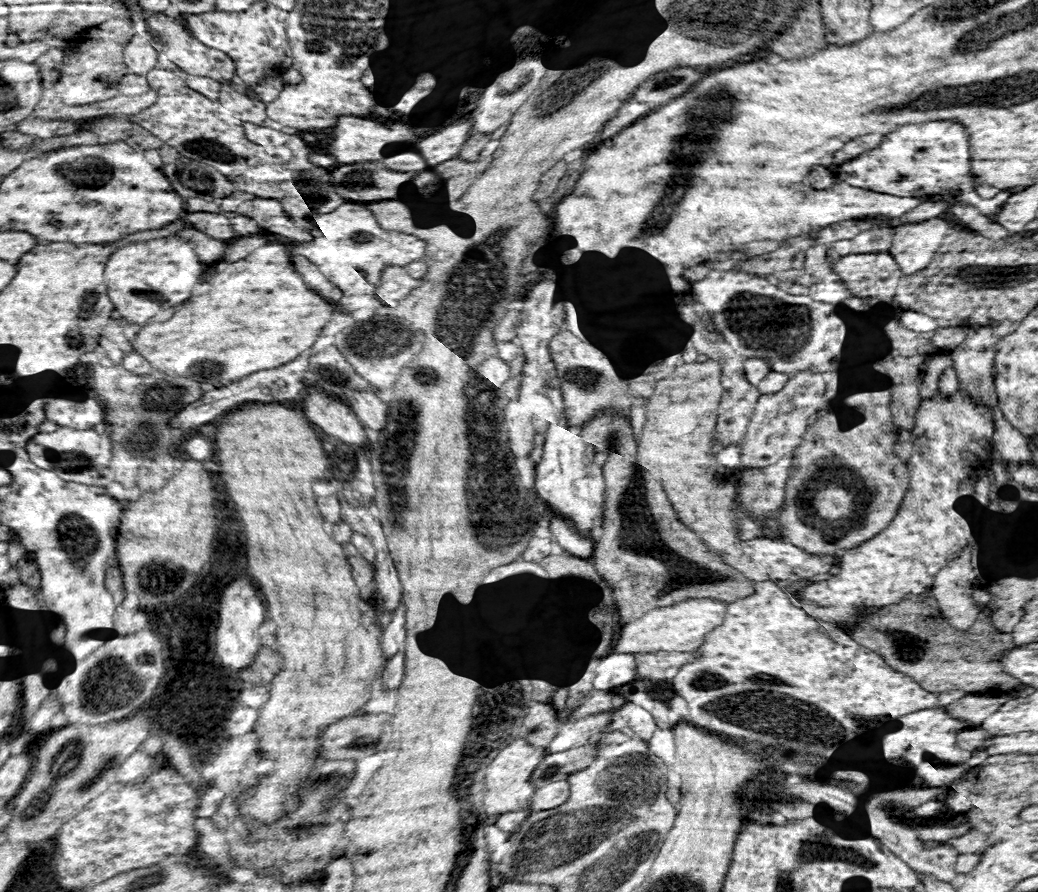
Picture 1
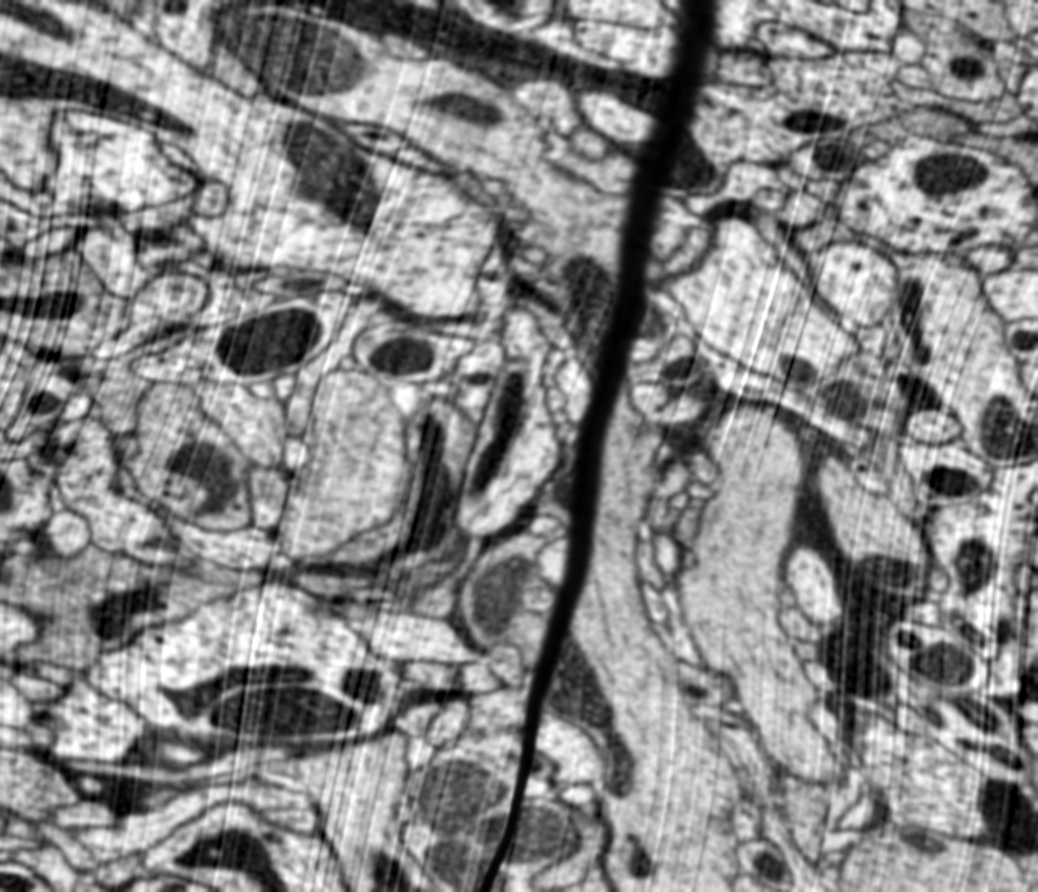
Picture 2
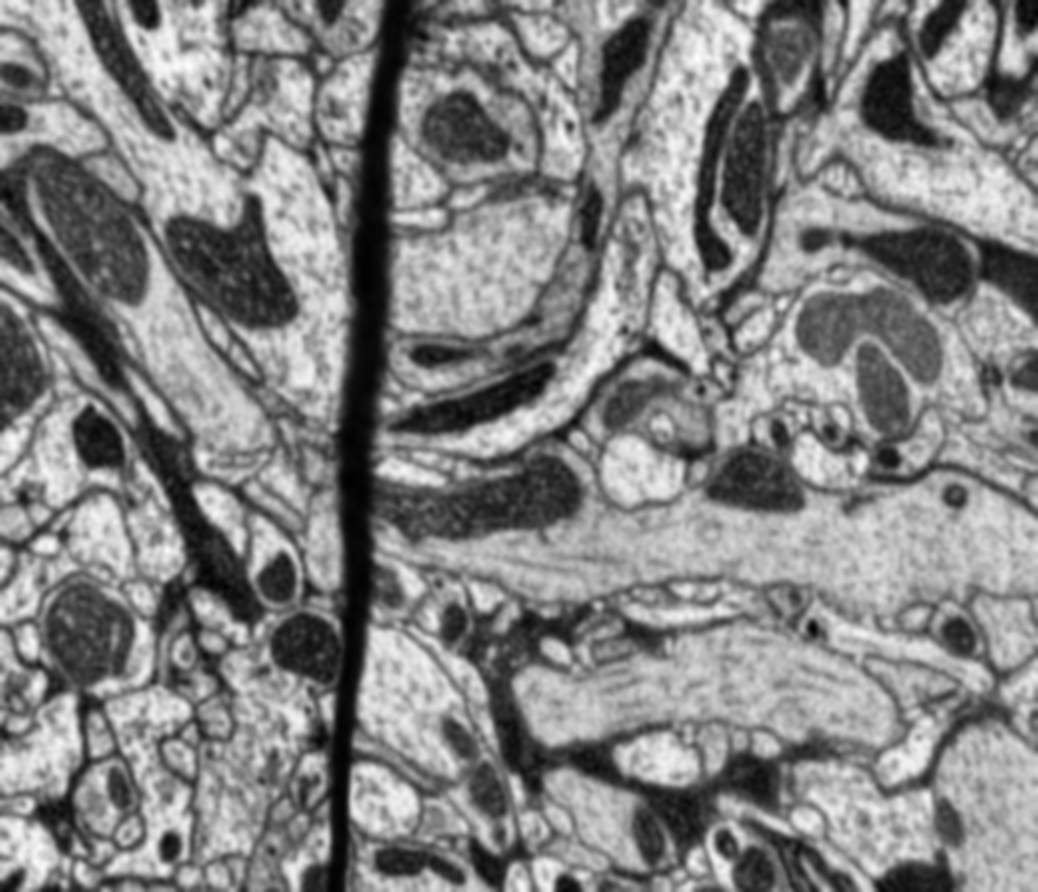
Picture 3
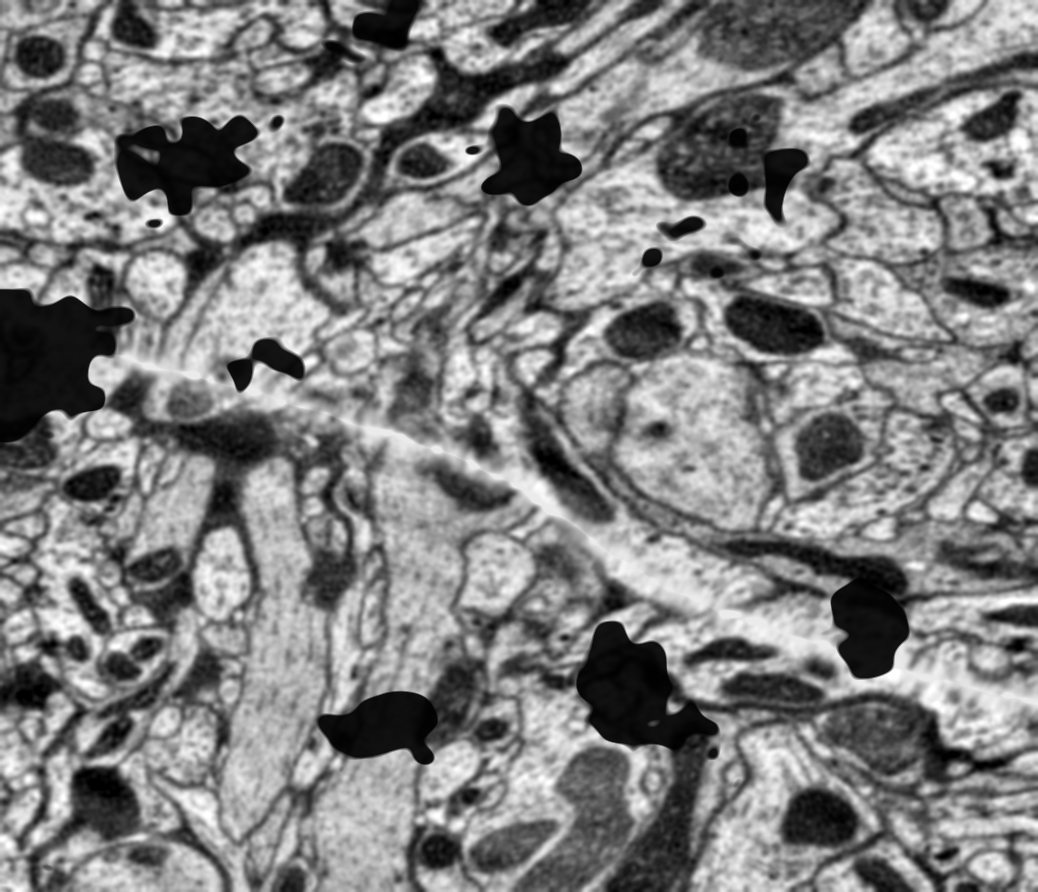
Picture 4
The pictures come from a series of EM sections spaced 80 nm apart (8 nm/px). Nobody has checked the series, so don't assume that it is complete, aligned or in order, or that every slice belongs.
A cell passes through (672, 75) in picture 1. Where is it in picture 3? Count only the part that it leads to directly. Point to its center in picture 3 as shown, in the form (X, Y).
(212, 323)

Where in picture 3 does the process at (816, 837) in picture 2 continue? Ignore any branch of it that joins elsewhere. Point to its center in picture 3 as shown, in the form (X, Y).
(911, 685)

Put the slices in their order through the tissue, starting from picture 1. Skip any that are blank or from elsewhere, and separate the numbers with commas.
1, 2, 3, 4

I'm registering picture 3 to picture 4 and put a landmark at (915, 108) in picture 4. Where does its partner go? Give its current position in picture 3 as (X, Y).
(141, 86)

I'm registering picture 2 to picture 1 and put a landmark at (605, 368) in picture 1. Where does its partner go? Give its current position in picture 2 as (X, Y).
(443, 375)

